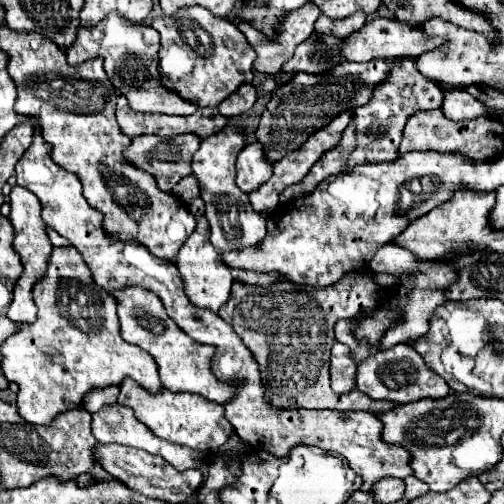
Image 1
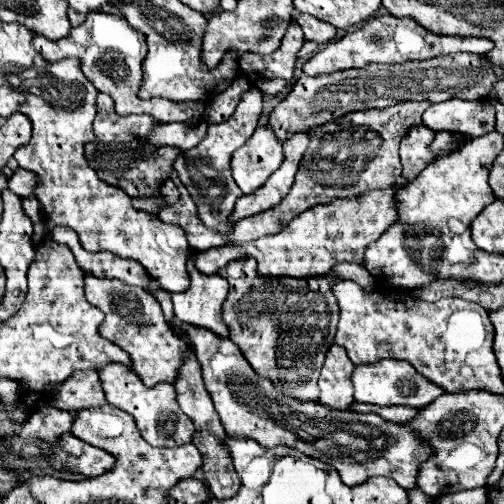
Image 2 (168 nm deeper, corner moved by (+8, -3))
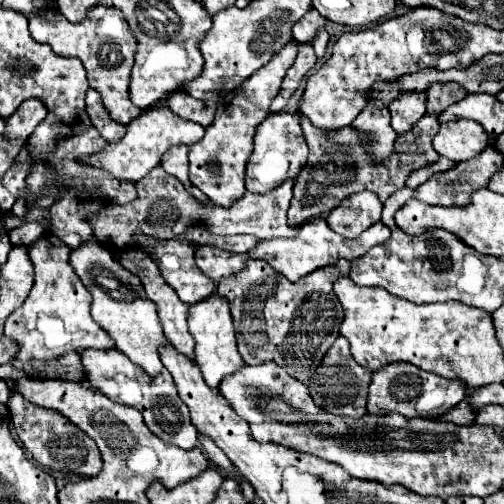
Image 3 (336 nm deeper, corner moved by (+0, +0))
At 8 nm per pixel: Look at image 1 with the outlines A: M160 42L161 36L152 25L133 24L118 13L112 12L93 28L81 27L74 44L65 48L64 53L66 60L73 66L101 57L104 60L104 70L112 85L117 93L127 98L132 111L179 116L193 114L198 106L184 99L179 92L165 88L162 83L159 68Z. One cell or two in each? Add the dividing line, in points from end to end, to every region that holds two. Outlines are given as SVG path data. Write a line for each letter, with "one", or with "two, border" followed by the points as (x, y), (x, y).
A: one

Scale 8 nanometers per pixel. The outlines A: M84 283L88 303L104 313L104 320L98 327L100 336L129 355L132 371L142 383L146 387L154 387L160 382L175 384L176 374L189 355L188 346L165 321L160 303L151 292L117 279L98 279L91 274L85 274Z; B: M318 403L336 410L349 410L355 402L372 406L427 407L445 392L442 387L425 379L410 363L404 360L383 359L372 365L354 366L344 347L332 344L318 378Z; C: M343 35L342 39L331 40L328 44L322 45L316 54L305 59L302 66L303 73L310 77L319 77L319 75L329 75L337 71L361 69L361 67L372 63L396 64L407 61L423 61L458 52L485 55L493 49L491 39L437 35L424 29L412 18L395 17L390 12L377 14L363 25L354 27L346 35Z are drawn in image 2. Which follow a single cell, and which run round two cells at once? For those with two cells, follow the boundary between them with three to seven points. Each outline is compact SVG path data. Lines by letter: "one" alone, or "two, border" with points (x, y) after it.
A: one
B: two, border (355, 366), (350, 376), (353, 386), (352, 396), (355, 401)
C: one

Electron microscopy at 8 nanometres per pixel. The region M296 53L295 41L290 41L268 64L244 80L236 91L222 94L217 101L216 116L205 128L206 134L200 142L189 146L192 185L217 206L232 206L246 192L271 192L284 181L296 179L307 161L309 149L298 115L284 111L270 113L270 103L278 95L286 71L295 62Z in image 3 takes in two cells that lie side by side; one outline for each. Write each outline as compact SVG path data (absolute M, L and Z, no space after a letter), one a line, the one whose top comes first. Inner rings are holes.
M290 41L268 64L244 80L236 91L222 94L217 101L216 116L205 128L206 134L200 142L189 146L189 178L192 185L197 186L217 206L232 206L247 192L245 168L253 149L256 126L271 114L270 103L278 95L286 71L295 62L296 53L295 41Z
M280 111L271 113L257 124L253 136L253 149L245 168L247 192L271 192L284 181L299 176L309 153L299 122L297 114Z

